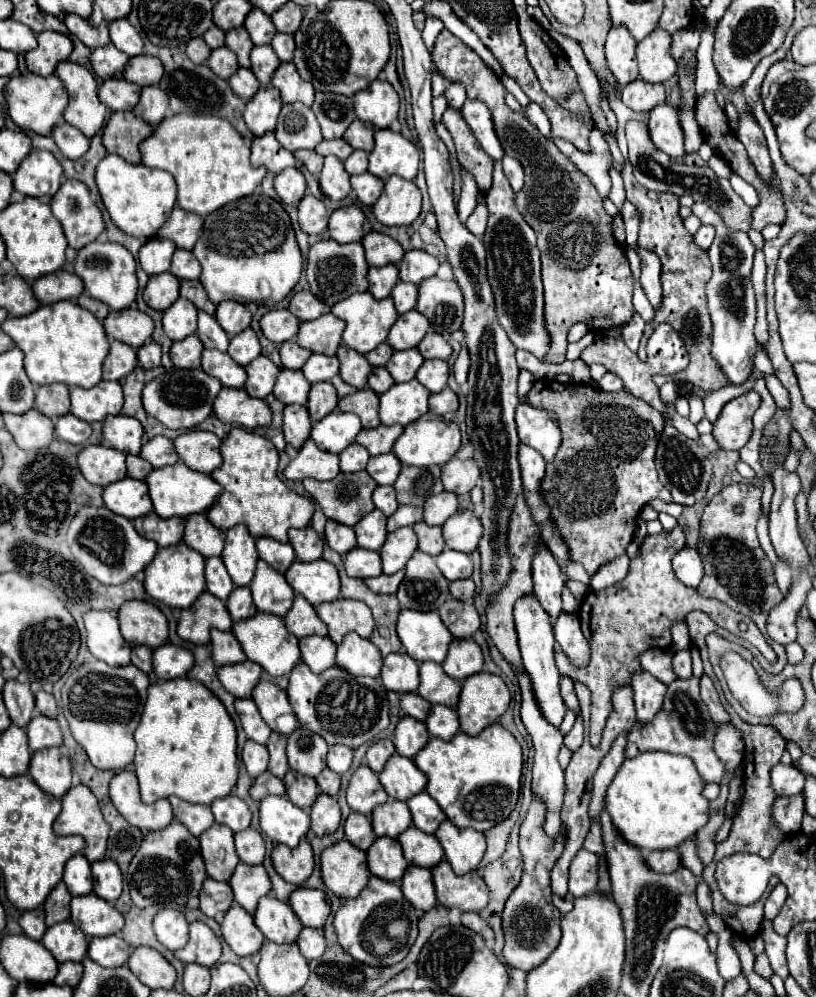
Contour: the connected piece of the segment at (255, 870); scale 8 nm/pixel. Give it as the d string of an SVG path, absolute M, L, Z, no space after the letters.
M238 863L230 879L230 887L234 891L234 901L252 915L258 905L258 899L268 895L268 891L272 889L272 883L262 865Z

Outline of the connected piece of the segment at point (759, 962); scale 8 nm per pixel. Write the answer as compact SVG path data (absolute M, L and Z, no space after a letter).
M764 953L756 957L756 965L754 965L754 969L756 969L756 973L758 973L758 975L762 975L762 977L766 977L766 979L772 975L770 961L768 961L768 957L766 957Z

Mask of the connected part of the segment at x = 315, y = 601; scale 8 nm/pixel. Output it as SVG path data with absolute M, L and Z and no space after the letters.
M316 559L310 563L294 561L284 573L288 585L306 597L310 605L320 605L340 597L340 577L332 563Z

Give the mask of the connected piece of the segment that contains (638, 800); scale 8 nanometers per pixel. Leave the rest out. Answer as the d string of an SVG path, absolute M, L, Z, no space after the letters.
M662 751L642 753L632 759L624 759L616 777L608 785L606 811L618 835L622 835L622 839L628 845L634 845L638 849L650 849L650 851L674 849L676 845L686 841L690 835L698 833L708 823L708 817L706 817L708 801L702 797L702 789L704 789L704 781L698 777L698 771L694 769L694 763L690 761L690 757L662 753Z

